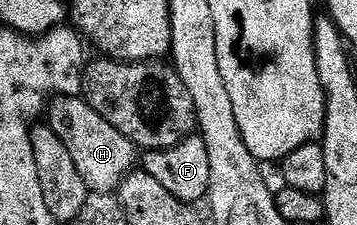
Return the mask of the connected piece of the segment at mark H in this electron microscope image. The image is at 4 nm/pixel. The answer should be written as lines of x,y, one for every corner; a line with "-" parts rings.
53,96
46,106
46,124
52,128
54,135
58,135
58,139
62,139
62,143
66,143
66,151
70,151
74,158
82,183
86,183
89,193
115,194
128,174
137,168
136,144
122,135
118,127
110,127
110,123
106,123
106,119
102,119
102,115
98,115
83,96

